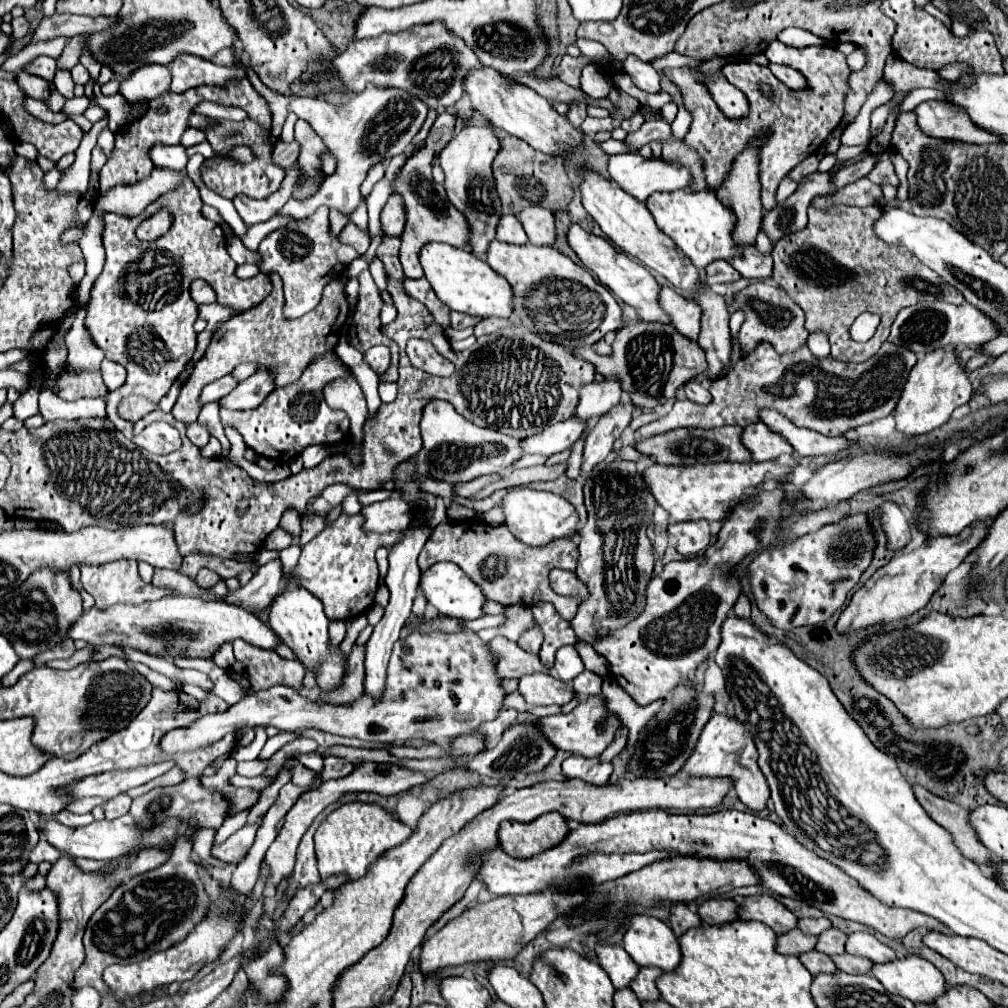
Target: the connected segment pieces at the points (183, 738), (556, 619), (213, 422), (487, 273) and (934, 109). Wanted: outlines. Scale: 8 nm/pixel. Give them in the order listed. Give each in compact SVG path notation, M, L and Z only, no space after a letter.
M409 632L393 646L389 660L389 680L385 696L373 700L361 696L353 704L313 702L293 688L273 686L255 694L247 694L229 712L209 714L193 726L173 730L163 736L161 748L167 754L193 752L209 746L229 732L255 726L275 726L279 730L315 728L321 732L359 738L375 744L405 744L421 732L425 742L443 744L445 740L463 736L487 720L495 720L503 708L507 692L497 676L497 656L475 632Z
M541 602L541 604L535 604L531 608L533 612L533 618L535 622L541 626L543 634L545 634L545 642L541 646L541 660L549 666L553 666L553 658L555 658L555 652L561 648L561 646L567 646L567 644L573 644L577 638L575 638L575 632L571 628L571 624L567 620L563 620L557 610L553 608L553 604L547 604L547 602Z
M219 400L205 404L203 410L201 410L201 414L199 414L199 420L197 422L201 422L203 426L207 426L209 432L219 440L222 445L221 458L226 462L230 462L229 442L227 442L227 438L223 434L223 426L221 426L221 420L219 420Z
M431 242L421 250L421 266L425 270L425 278L431 282L439 300L443 300L451 310L477 318L511 316L513 312L511 284L501 274L497 274L485 260L477 258L473 252L453 248L441 242Z
M941 100L921 102L915 108L915 114L917 114L917 126L927 136L941 138L941 140L959 140L967 144L999 142L997 136L977 128L965 112L959 112Z

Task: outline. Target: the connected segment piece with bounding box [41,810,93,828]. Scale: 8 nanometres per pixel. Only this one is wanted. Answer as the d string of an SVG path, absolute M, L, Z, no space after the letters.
M67 810L55 814L55 816L41 816L41 824L45 820L57 820L59 824L65 824L65 826L71 826L71 828L79 828L79 826L87 826L93 822L93 816L91 814L83 814L83 816L77 816L77 814L71 814Z

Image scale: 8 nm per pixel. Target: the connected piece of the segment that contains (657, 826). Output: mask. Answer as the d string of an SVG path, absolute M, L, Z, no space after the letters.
M645 810L619 814L599 824L579 824L579 828L569 832L561 844L525 860L505 854L499 846L481 854L479 868L475 870L473 878L495 896L533 894L551 884L563 888L577 888L579 882L603 884L605 880L621 878L673 854L697 854L717 860L743 858L757 872L765 888L781 896L807 902L843 920L865 924L887 938L903 938L915 928L951 934L947 926L931 916L879 902L871 892L861 888L857 880L801 846L771 820L737 810L719 810L713 814L669 814L665 810Z

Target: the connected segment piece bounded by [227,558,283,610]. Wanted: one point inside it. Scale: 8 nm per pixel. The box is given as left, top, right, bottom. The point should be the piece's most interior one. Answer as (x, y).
(266, 583)

